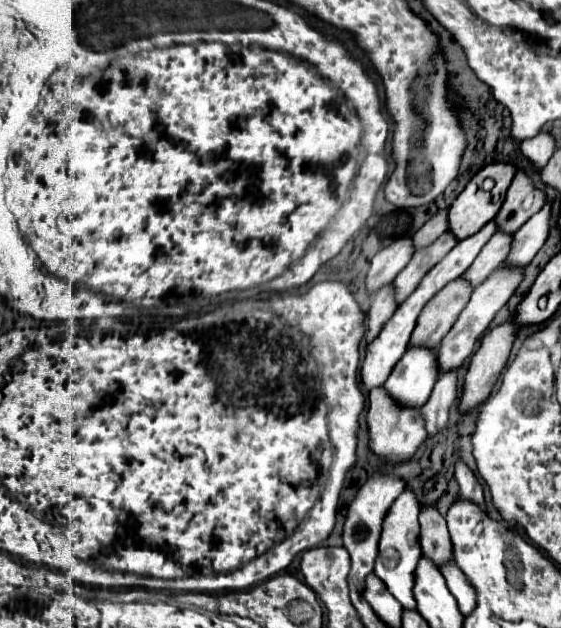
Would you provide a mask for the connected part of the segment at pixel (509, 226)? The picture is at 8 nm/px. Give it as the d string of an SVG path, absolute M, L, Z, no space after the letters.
M518 170L506 192L506 200L494 218L496 230L504 234L518 232L544 206L544 202L544 194L532 186L532 180L524 170Z

